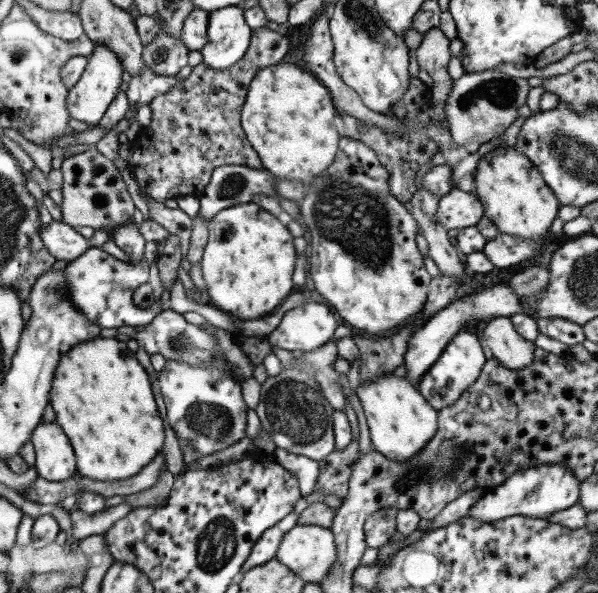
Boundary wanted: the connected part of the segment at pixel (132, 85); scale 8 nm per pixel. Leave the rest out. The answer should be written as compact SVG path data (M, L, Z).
M143 65L135 75L131 76L124 94L129 106L136 112L136 108L148 106L155 96L169 91L177 82L179 80L173 75L160 75Z

